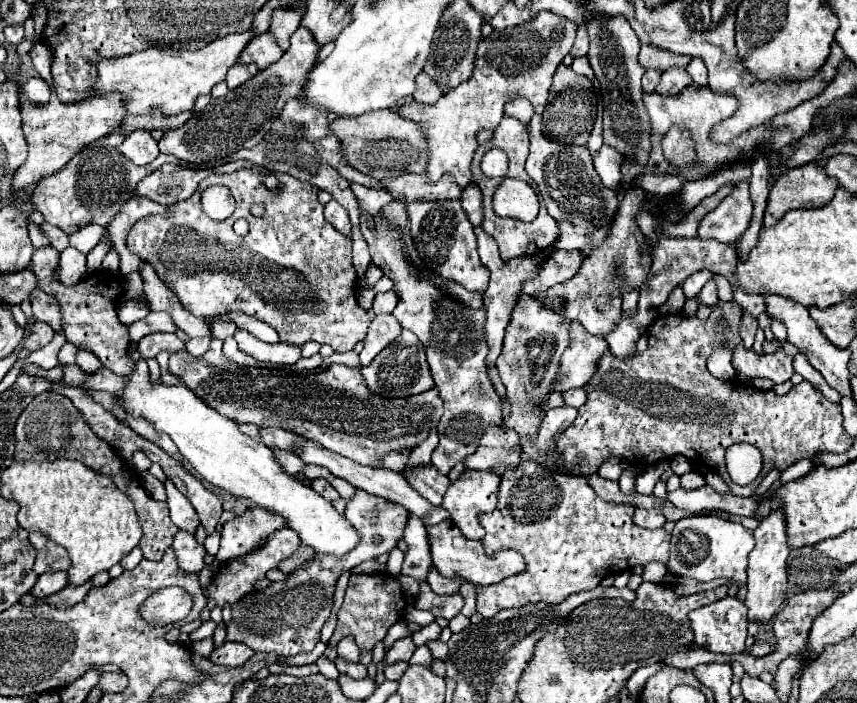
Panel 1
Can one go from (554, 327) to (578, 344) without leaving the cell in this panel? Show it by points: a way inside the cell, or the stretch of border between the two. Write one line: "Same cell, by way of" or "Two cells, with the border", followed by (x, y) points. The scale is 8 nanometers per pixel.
Two cells, with the border (550, 393), (548, 385), (551, 385), (551, 382), (555, 379), (560, 355), (563, 355), (563, 352), (567, 349), (568, 327), (571, 322)

